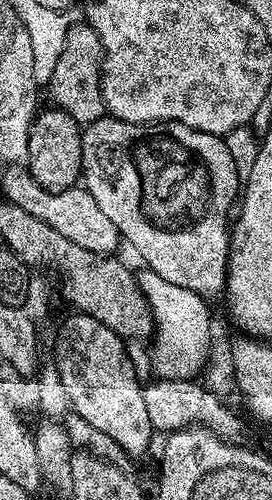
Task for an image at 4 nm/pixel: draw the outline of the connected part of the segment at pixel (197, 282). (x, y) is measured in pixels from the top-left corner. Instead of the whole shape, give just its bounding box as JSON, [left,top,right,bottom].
[82,116,241,300]

